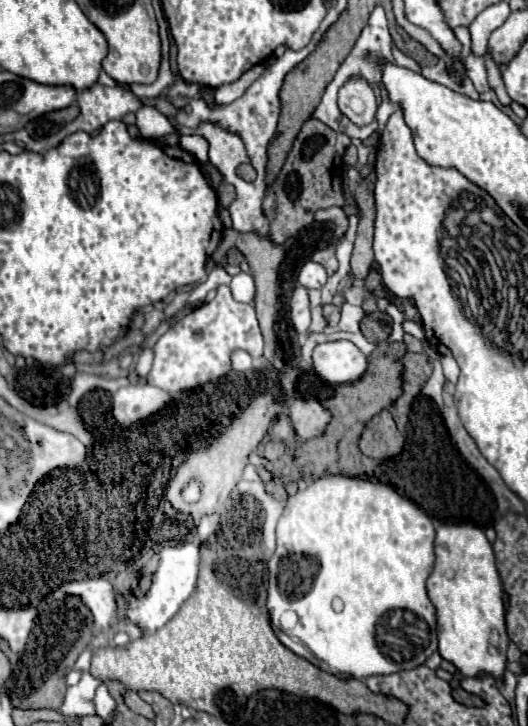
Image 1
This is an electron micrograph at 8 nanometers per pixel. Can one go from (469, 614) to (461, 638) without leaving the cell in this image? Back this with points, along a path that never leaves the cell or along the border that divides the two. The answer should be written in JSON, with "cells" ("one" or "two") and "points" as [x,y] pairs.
{"cells":"one","points":[[468,626]]}

